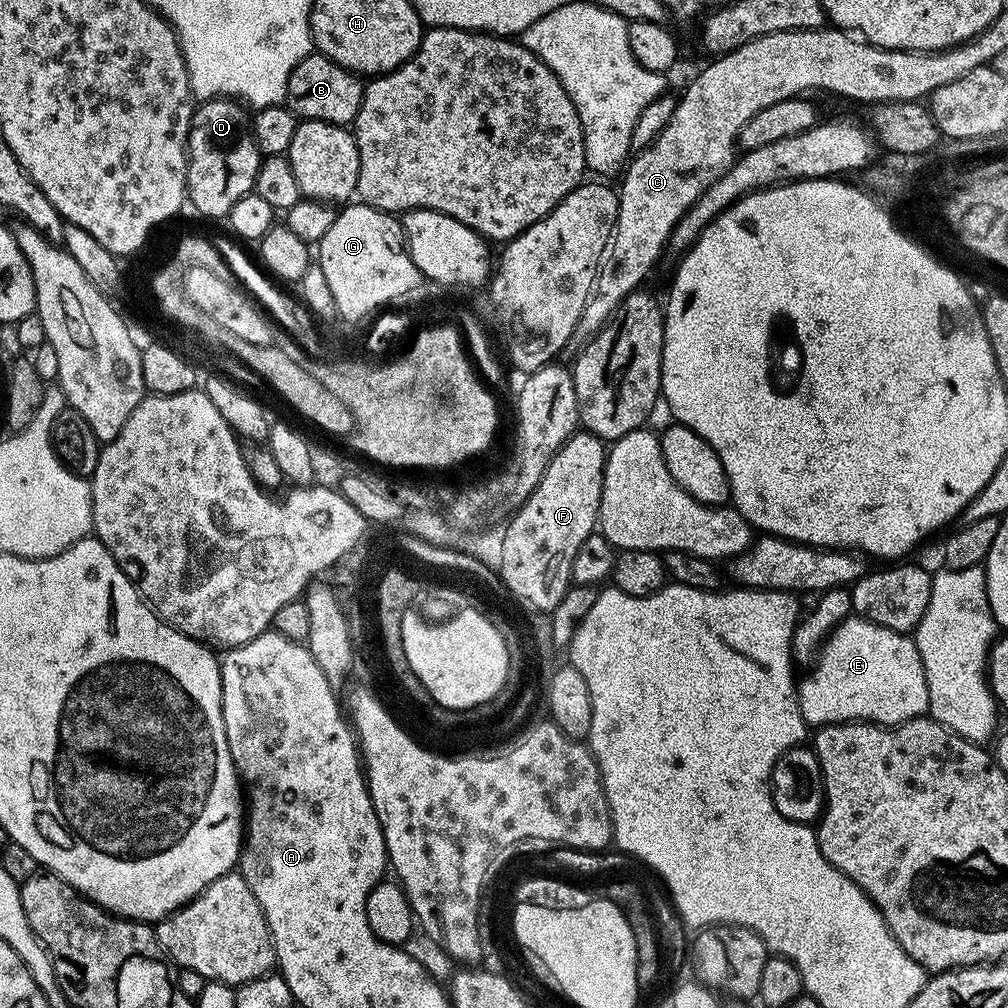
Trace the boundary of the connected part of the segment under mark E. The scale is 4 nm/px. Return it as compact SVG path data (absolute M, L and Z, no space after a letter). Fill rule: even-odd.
M849 615L847 620L832 629L827 640L823 641L820 657L811 665L812 673L798 684L800 709L805 725L846 724L867 722L881 726L905 724L906 721L928 712L928 691L922 658L916 649L911 635L894 630L886 630L858 615Z

